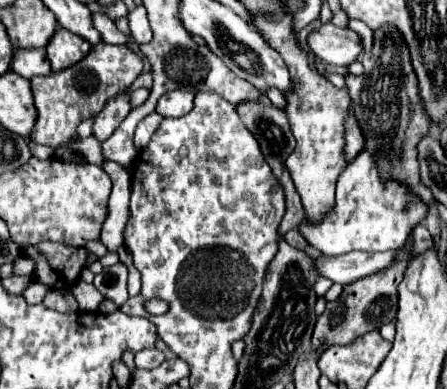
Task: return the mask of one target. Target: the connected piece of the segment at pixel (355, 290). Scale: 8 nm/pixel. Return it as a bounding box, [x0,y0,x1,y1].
[312,253,408,349]

